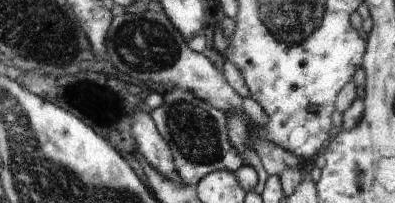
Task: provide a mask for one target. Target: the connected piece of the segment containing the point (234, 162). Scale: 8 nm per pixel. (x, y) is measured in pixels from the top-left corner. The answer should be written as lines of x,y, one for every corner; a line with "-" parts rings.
175,89
165,93
164,103
151,113
161,134
173,149
177,174
187,187
195,186
213,171
234,173
243,165
242,159
237,156
238,150
231,146
232,142
227,138
229,131
226,114
208,102
199,100
192,92

